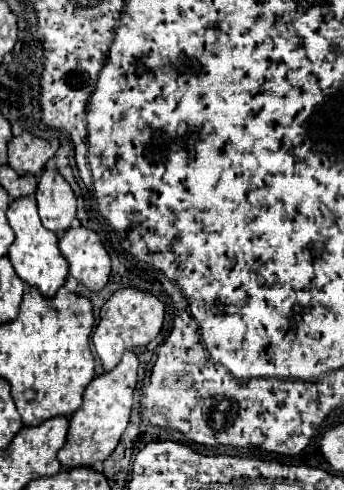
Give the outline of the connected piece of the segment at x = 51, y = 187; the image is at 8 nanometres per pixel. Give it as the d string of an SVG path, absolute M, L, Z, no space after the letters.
M45 169L39 177L35 199L45 229L61 235L75 219L75 193L55 169Z

